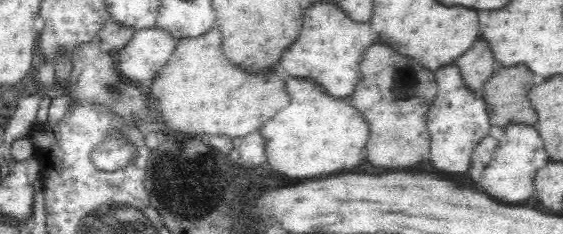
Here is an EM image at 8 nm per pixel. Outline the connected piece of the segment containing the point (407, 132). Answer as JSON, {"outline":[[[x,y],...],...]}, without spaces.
{"outline":[[[375,42],[360,62],[359,80],[349,99],[351,107],[367,122],[367,162],[383,170],[411,170],[426,162],[431,138],[427,134],[428,113],[437,98],[435,75],[410,58]]]}

